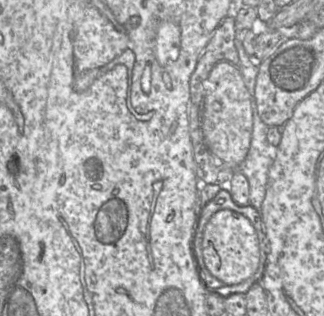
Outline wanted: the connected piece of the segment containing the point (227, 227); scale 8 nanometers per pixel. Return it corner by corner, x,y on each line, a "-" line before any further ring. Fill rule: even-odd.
230,209
216,212
205,227
202,242
205,265
225,282
236,285
256,272
259,265
257,233
250,220
241,213

